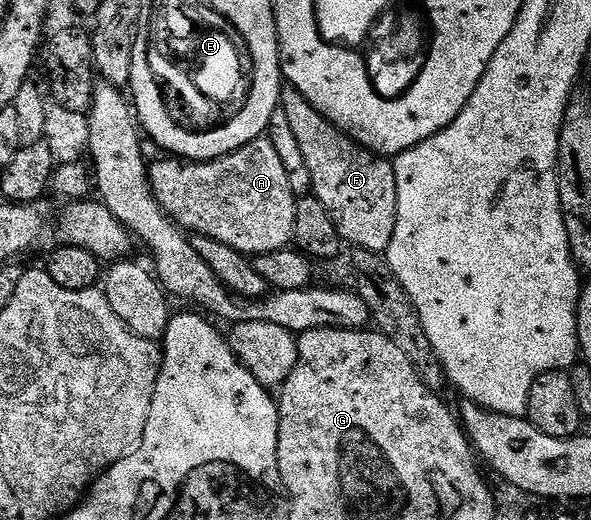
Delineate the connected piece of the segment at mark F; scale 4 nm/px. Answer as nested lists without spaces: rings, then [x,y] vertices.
[[[284,85],[279,92],[281,113],[285,120],[289,120],[289,128],[293,128],[293,136],[297,139],[297,145],[301,148],[301,156],[305,158],[305,168],[309,168],[309,180],[311,181],[311,194],[329,212],[329,216],[335,221],[335,227],[340,238],[348,247],[356,250],[368,250],[374,254],[383,254],[393,240],[393,228],[397,224],[397,180],[395,179],[395,167],[386,157],[370,153],[362,146],[337,129],[328,118],[323,118],[291,86]]]

